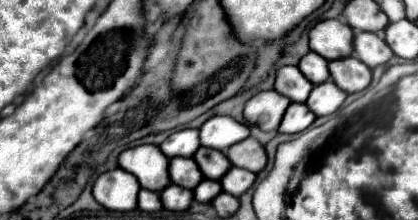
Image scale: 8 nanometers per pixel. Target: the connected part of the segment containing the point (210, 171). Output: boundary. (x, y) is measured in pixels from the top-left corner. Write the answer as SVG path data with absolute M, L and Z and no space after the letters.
M199 147L197 153L193 155L193 159L197 161L199 169L203 171L203 175L207 179L215 179L219 181L229 169L231 169L231 163L229 159L217 151L217 149L207 149L207 147Z

